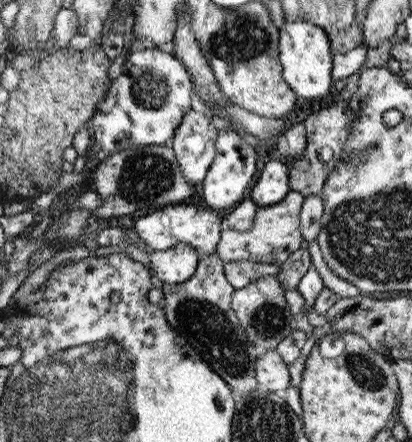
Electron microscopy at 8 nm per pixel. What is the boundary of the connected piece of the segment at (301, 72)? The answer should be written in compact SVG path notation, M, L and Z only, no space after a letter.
M286 22L279 27L278 46L281 48L282 74L301 98L323 98L333 84L330 40L326 30L310 22Z

